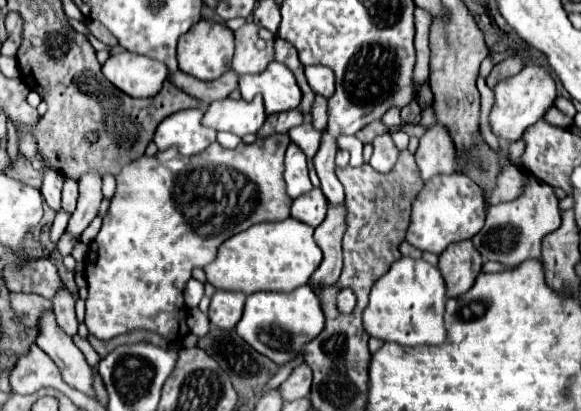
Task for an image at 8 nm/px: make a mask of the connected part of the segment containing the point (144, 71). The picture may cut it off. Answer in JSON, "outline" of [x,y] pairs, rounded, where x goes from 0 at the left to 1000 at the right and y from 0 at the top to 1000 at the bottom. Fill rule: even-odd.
{"outline":[[[224,124],[189,134],[176,158],[176,178],[193,207],[227,236],[265,236],[286,197],[286,163],[275,148]]]}

